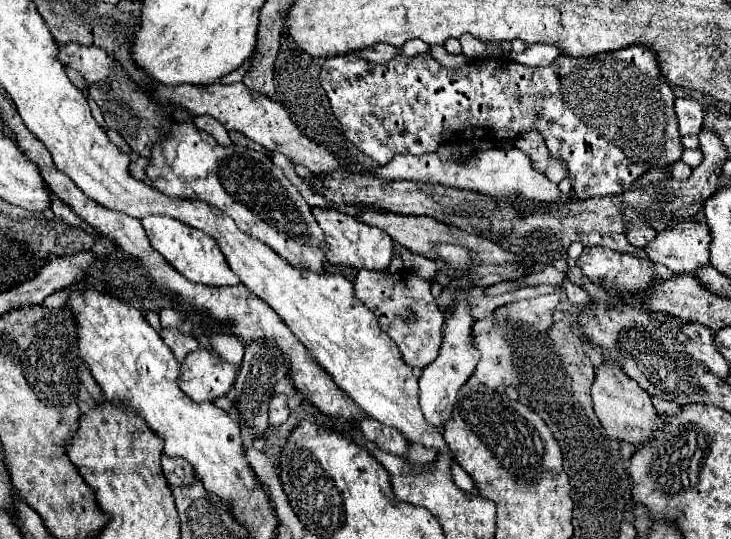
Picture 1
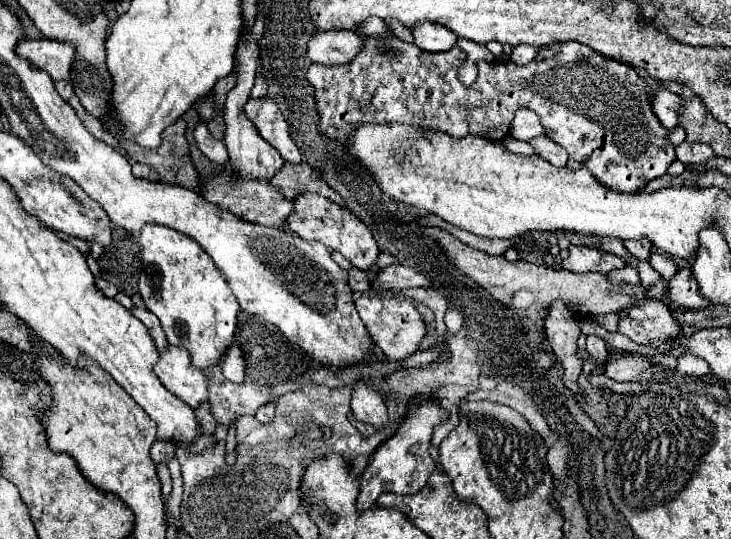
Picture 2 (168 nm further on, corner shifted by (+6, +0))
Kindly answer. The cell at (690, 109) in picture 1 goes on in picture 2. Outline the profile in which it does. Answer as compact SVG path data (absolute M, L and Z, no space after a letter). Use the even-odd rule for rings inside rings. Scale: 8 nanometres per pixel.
M652 90L652 94L654 96L650 98L650 104L654 114L662 126L672 130L678 124L678 110L682 108L682 100L678 100L678 96L668 90Z

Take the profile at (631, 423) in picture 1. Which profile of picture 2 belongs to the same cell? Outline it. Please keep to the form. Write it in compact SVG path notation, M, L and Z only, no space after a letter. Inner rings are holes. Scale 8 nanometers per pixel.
M588 336L586 350L590 354L590 362L586 362L582 368L584 368L586 374L590 374L590 370L596 368L596 366L600 366L602 358L608 356L608 350L606 350L606 342L602 338L598 338L598 336Z

